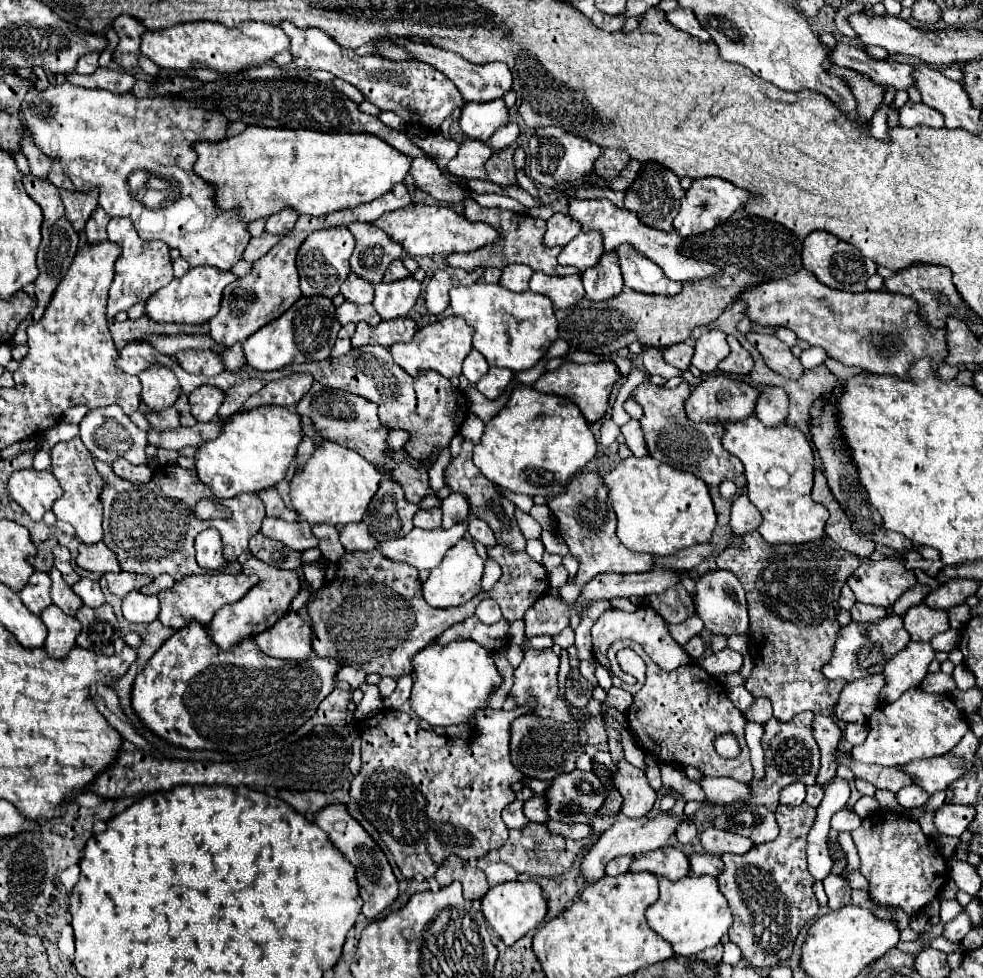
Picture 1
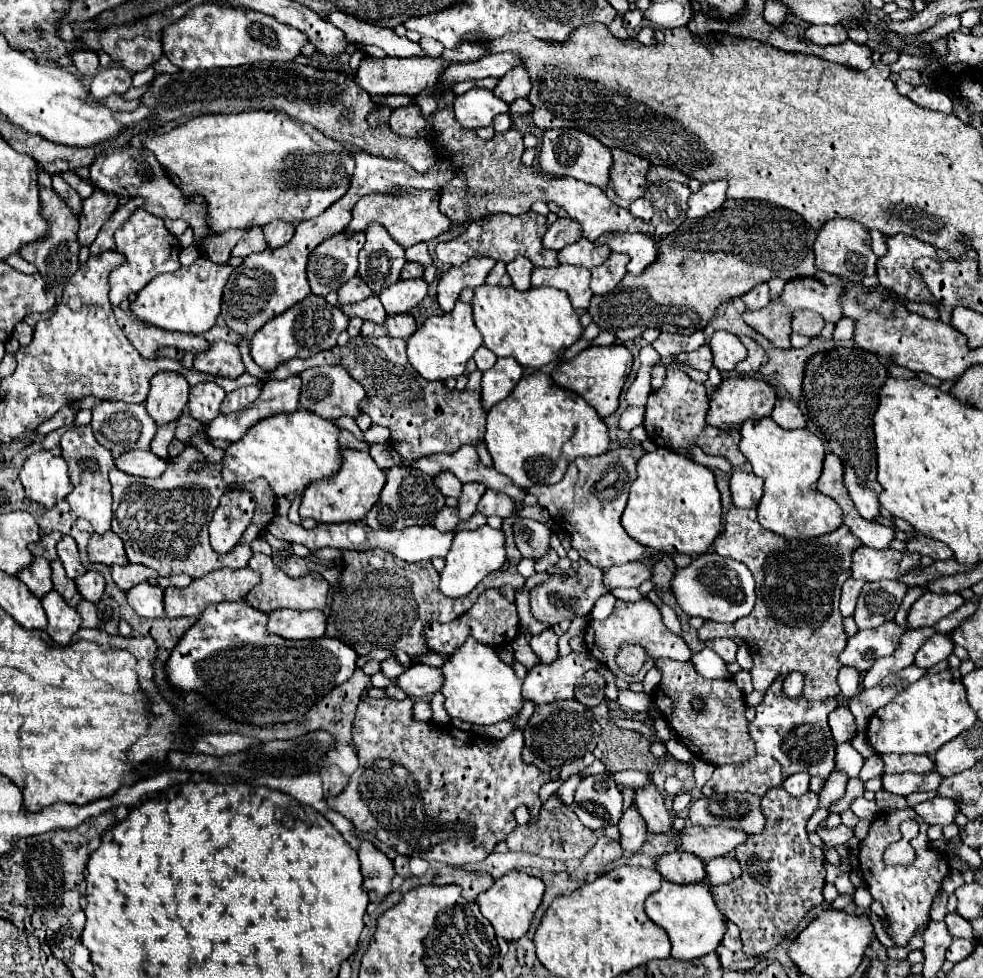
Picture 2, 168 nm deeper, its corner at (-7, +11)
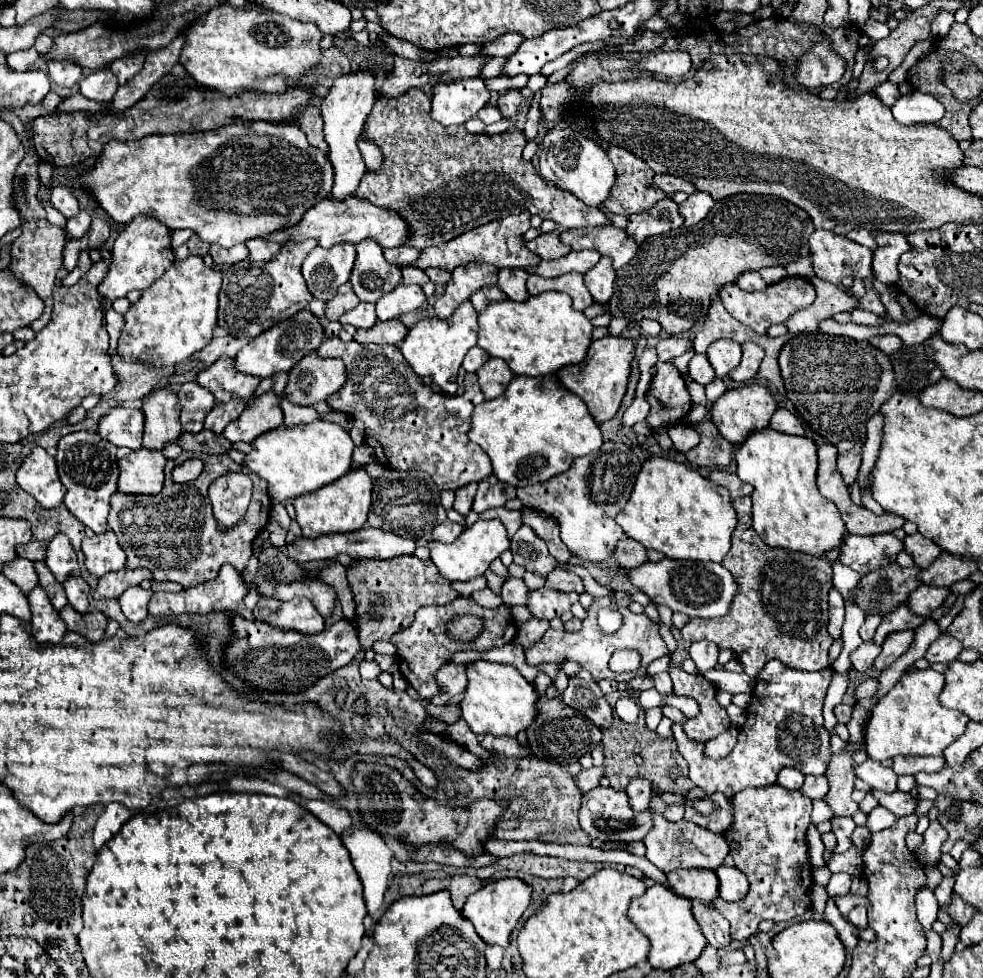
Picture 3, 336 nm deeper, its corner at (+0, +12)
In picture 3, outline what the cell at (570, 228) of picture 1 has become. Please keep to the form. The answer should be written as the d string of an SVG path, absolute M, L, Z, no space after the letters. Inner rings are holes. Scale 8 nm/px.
M557 232L541 234L539 238L527 242L527 248L529 248L533 254L537 254L541 260L555 260L555 258L561 258L561 256L565 256L565 254L571 252L569 246L561 244Z

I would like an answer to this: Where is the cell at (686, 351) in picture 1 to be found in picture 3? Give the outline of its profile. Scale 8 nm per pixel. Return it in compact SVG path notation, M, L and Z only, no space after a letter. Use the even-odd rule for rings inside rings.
M695 354L693 360L689 362L689 376L701 386L707 386L709 382L715 380L715 372L707 360L705 354Z

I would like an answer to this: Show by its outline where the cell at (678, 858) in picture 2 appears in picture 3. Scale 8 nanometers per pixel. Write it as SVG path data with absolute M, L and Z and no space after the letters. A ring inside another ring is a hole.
M673 870L667 874L667 878L675 894L679 896L685 896L689 900L699 898L707 904L711 904L713 898L717 898L719 882L717 874L711 870Z

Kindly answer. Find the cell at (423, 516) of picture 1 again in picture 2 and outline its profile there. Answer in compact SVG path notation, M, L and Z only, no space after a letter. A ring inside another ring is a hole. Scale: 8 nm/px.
M442 507L438 513L436 513L436 519L434 519L434 527L438 531L456 531L456 525L458 525L458 511L456 507Z

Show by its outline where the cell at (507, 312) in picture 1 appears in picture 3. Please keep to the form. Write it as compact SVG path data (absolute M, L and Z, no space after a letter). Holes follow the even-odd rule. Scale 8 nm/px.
M543 292L531 296L529 302L493 302L479 314L479 340L477 346L487 350L489 356L501 358L509 364L511 372L521 376L547 376L565 366L585 360L591 346L591 320L573 310L567 294Z

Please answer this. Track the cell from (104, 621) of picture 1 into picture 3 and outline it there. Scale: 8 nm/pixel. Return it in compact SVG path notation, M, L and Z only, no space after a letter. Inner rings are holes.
M65 606L59 612L59 616L67 624L67 630L69 632L77 632L83 638L87 638L89 642L99 642L101 638L105 638L107 618L101 612L97 612L97 610L87 612L87 614L79 614L71 606Z

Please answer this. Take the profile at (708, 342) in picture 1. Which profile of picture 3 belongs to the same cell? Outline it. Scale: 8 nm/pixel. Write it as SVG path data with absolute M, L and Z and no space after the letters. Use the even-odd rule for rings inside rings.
M717 340L709 346L707 358L717 378L727 376L741 362L741 346L735 340Z

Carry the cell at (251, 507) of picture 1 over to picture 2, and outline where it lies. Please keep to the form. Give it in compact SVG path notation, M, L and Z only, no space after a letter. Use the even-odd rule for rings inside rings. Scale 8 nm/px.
M186 447L178 457L168 459L166 471L156 479L136 479L134 475L124 475L118 467L110 471L112 483L112 531L124 541L126 555L130 563L140 563L158 571L158 575L178 575L186 573L192 579L198 579L214 569L242 569L252 557L250 543L266 529L270 519L276 515L276 495L268 487L268 481L256 479L254 483L244 485L244 491L252 493L256 499L256 511L246 533L240 537L236 547L226 555L216 553L210 547L208 523L220 503L220 495L228 491L228 485L220 477L220 465L206 463L204 455L194 447ZM200 463L198 471L192 471L190 465Z

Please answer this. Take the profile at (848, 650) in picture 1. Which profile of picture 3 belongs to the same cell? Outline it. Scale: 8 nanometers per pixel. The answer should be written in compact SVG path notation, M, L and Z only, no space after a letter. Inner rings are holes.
M863 642L853 654L851 654L851 668L863 676L867 676L873 670L873 662L879 656L881 646L875 646L873 642Z

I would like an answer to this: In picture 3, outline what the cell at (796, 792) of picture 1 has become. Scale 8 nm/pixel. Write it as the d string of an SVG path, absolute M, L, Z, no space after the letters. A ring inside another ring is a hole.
M785 768L785 770L781 770L781 774L779 774L779 784L781 786L785 786L785 788L789 788L789 790L799 790L801 786L803 786L803 780L805 780L805 776L799 772L799 770L793 770L793 768Z

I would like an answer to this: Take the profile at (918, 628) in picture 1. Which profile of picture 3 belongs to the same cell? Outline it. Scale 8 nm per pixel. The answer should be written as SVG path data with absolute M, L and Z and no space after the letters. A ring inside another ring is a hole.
M921 584L909 596L909 608L917 616L931 616L931 612L937 610L945 602L947 596L949 596L949 588L945 588L945 586Z

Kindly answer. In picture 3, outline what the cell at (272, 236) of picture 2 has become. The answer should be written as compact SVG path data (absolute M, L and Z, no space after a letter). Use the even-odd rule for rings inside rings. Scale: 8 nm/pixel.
M251 238L247 242L247 248L249 248L249 260L253 260L253 262L267 262L281 250L281 244L271 242L271 240Z

